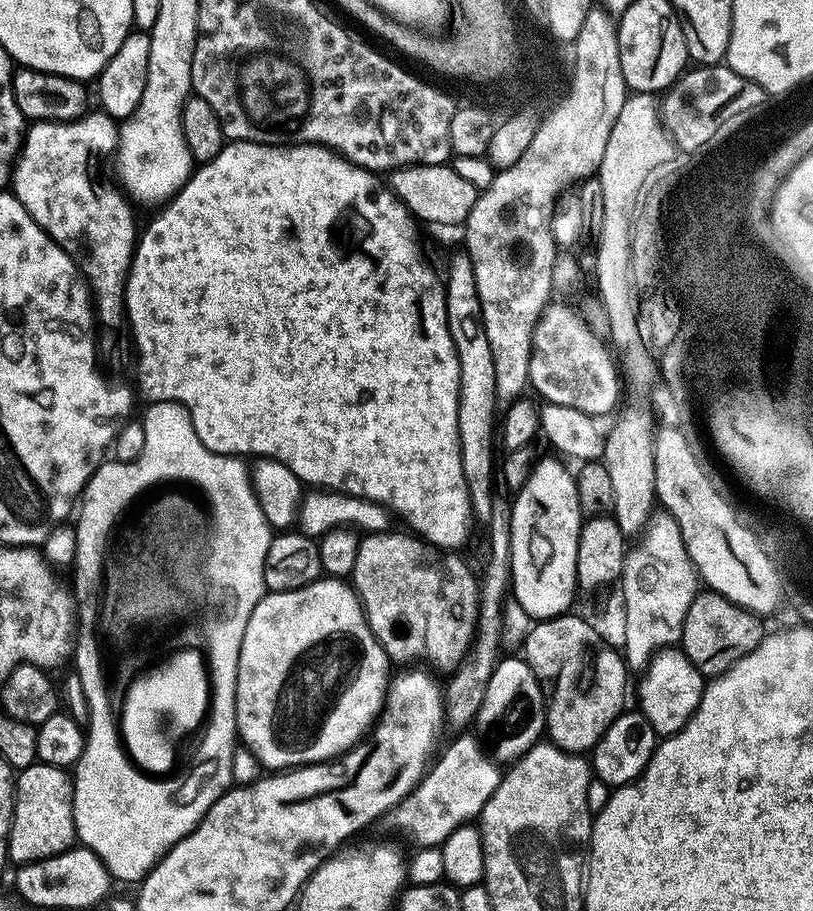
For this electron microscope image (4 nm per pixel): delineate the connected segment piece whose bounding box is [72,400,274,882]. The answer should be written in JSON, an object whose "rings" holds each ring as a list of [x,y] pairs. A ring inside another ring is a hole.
{"rings":[[[157,400],[147,405],[148,409],[144,412],[144,445],[140,448],[140,453],[137,454],[133,460],[128,460],[125,464],[111,464],[111,462],[105,462],[97,468],[95,474],[88,479],[88,484],[84,487],[82,493],[82,499],[78,504],[78,515],[74,520],[74,527],[76,529],[76,559],[74,561],[75,575],[81,579],[85,579],[87,582],[94,578],[94,566],[96,565],[96,554],[98,548],[102,546],[104,540],[104,533],[108,530],[108,526],[112,523],[112,518],[116,516],[117,509],[121,508],[121,504],[124,504],[128,500],[129,496],[132,496],[137,489],[144,487],[144,484],[148,484],[149,481],[156,480],[156,477],[163,476],[182,476],[191,477],[192,480],[199,481],[203,485],[204,489],[207,489],[208,496],[211,497],[212,504],[215,507],[215,527],[214,538],[211,543],[210,554],[206,557],[204,562],[208,567],[208,577],[211,581],[211,587],[208,591],[208,608],[209,614],[206,622],[202,625],[202,632],[204,632],[204,646],[203,651],[206,653],[206,667],[208,673],[208,686],[210,689],[210,695],[208,697],[208,709],[207,715],[200,722],[196,723],[189,728],[185,733],[181,733],[180,737],[177,737],[177,743],[173,749],[173,761],[170,762],[168,768],[163,769],[149,769],[147,765],[142,765],[140,760],[136,759],[135,752],[132,752],[132,747],[128,742],[127,728],[125,724],[112,724],[112,720],[108,720],[108,700],[104,700],[104,684],[100,684],[100,668],[96,668],[96,655],[101,652],[101,645],[96,646],[88,640],[80,640],[74,648],[74,661],[76,660],[76,672],[84,696],[88,699],[88,707],[90,709],[90,719],[86,724],[86,739],[84,741],[84,752],[80,756],[80,760],[74,765],[74,779],[72,781],[72,789],[74,790],[74,822],[76,823],[76,839],[83,847],[89,848],[97,858],[100,859],[106,866],[109,876],[113,881],[120,882],[120,880],[133,880],[133,882],[139,882],[148,875],[149,870],[159,862],[159,860],[169,852],[169,850],[175,846],[182,838],[186,838],[192,833],[192,831],[200,824],[205,814],[210,810],[210,806],[214,806],[214,802],[218,802],[218,798],[224,795],[229,788],[233,787],[232,783],[232,771],[230,770],[230,762],[232,761],[232,755],[235,754],[238,747],[238,733],[236,730],[236,675],[238,674],[238,654],[242,650],[242,638],[246,634],[246,622],[250,622],[250,614],[254,610],[254,606],[258,606],[258,602],[262,597],[266,595],[266,589],[264,586],[264,559],[266,558],[266,550],[270,548],[270,542],[274,535],[274,529],[271,524],[268,523],[266,514],[262,514],[262,506],[258,506],[256,496],[252,493],[252,485],[250,483],[250,472],[246,467],[244,468],[245,461],[243,459],[234,456],[223,456],[217,452],[211,452],[206,450],[206,446],[202,446],[202,442],[198,438],[198,434],[194,430],[192,425],[192,419],[188,417],[188,410],[184,405],[178,403],[177,400]]]}

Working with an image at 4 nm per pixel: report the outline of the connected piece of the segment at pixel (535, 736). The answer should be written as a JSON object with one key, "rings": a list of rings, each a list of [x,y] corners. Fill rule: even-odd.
{"rings":[[[504,658],[497,663],[493,673],[490,674],[482,706],[476,715],[481,730],[490,731],[515,704],[517,704],[516,716],[520,719],[516,724],[516,729],[509,736],[498,737],[496,745],[490,748],[492,759],[500,766],[511,765],[520,757],[525,756],[534,744],[541,743],[548,723],[544,692],[540,689],[540,683],[536,681],[536,675],[532,673],[530,666],[523,658]]]}

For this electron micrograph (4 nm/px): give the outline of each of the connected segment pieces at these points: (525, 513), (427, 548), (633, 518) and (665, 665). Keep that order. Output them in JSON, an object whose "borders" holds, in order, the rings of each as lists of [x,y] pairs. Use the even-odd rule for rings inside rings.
{"borders":[[[[541,457],[512,500],[510,590],[535,621],[567,613],[578,590],[577,552],[584,515],[579,508],[576,479],[554,458]]],[[[389,530],[365,535],[358,546],[358,558],[354,562],[354,570],[350,577],[350,583],[352,587],[355,588],[356,595],[360,598],[360,605],[364,607],[364,613],[368,619],[370,630],[376,635],[377,642],[386,650],[389,661],[396,663],[397,660],[398,663],[404,664],[400,666],[412,666],[415,665],[412,664],[415,660],[421,660],[422,663],[429,664],[429,666],[424,666],[431,669],[433,673],[446,672],[445,674],[452,674],[460,664],[465,661],[465,657],[468,655],[469,649],[473,645],[473,640],[476,638],[481,593],[481,585],[478,583],[477,573],[472,573],[471,570],[456,557],[459,555],[457,555],[455,551],[437,548],[436,545],[428,543],[427,540],[415,534],[409,534],[407,531],[404,532]]],[[[625,399],[619,409],[612,429],[604,436],[604,455],[602,457],[606,473],[610,474],[613,486],[613,504],[611,515],[618,522],[625,537],[632,538],[643,529],[648,517],[654,510],[656,499],[656,483],[654,482],[654,446],[656,432],[654,424],[654,408],[647,404],[646,410],[625,410],[630,408],[630,401]]],[[[676,646],[657,652],[648,661],[648,666],[643,669],[641,676],[644,677],[640,680],[639,712],[646,718],[646,722],[650,722],[650,726],[656,732],[657,737],[673,736],[678,730],[682,730],[688,719],[696,713],[696,708],[700,704],[700,699],[704,693],[705,676],[694,667],[687,654]]]]}

